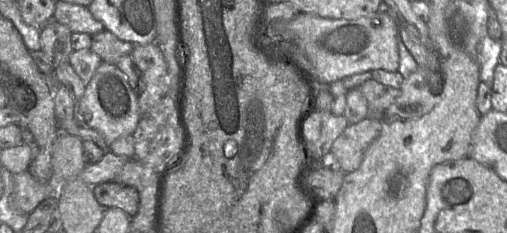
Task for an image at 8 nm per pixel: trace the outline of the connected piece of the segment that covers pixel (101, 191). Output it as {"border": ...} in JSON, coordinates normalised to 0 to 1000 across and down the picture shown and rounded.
{"border":[[[217,777],[183,798],[181,820],[205,893],[233,893],[256,927],[272,910],[274,828],[262,803]]]}

